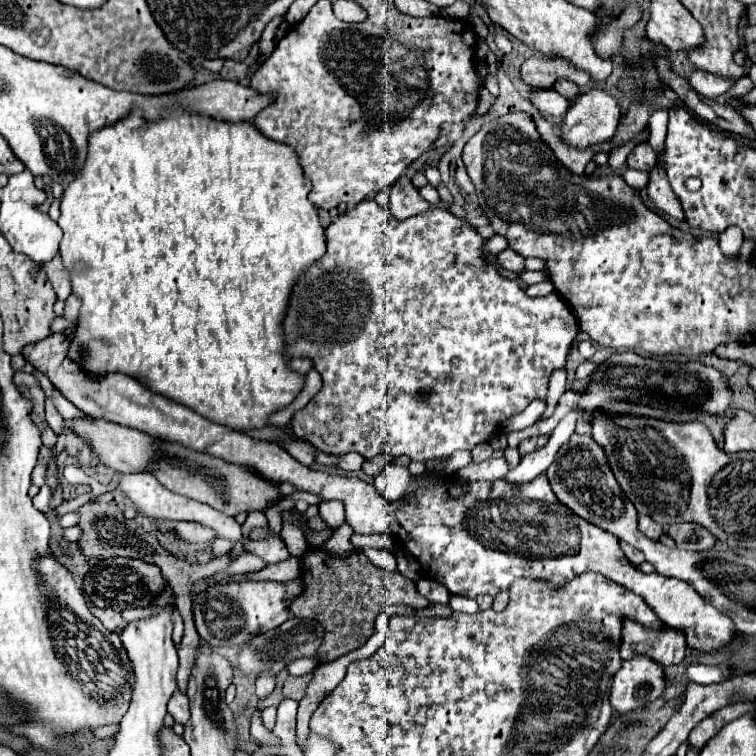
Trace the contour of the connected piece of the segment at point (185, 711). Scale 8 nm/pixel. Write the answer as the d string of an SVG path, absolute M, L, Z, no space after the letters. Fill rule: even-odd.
M175 690L175 694L173 694L171 700L169 700L167 712L175 718L175 722L179 722L179 724L185 726L185 724L189 722L189 704L187 704L187 696L181 694L179 690Z

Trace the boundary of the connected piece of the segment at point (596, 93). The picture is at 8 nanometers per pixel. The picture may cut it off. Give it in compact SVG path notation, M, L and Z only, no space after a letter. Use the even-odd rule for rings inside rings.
M593 88L579 96L567 110L561 124L561 138L577 148L601 144L613 138L619 116L621 104L601 88Z

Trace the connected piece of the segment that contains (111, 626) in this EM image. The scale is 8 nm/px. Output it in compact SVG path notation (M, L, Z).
M91 606L91 612L93 612L93 614L103 622L103 626L105 626L107 630L111 630L111 632L121 634L121 632L123 632L123 628L127 626L127 622L121 618L121 614L119 614L119 612L113 612L111 608L101 610L101 608Z

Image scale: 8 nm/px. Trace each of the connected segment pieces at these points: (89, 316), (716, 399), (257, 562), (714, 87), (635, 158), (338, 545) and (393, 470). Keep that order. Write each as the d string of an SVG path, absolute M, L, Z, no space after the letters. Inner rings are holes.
M171 110L171 114L163 116L159 122L131 126L135 124L135 116L141 116L141 112L131 112L117 124L89 136L87 164L63 192L61 216L57 220L59 228L63 230L61 258L71 276L73 294L81 298L79 320L69 336L67 358L77 362L85 374L127 374L143 382L143 386L147 386L151 392L185 404L207 420L231 430L265 428L269 426L271 414L287 408L305 384L305 376L291 370L289 358L285 356L283 312L287 312L287 296L291 296L295 280L299 280L299 276L307 272L311 264L317 264L327 252L325 232L319 222L317 208L307 198L311 191L311 182L303 176L293 148L265 138L255 126L251 126L251 122L229 124L185 110Z
M635 352L611 354L603 364L599 364L593 370L587 384L583 384L579 388L571 388L561 396L559 406L555 408L553 416L549 416L541 422L535 422L533 426L529 426L525 430L507 434L509 446L519 446L521 440L537 436L537 434L551 434L553 428L557 426L557 422L573 408L585 410L587 420L591 422L591 416L597 410L605 412L605 398L607 400L627 400L627 402L647 404L647 406L663 404L665 408L677 408L677 404L679 404L681 410L687 410L687 406L689 406L691 412L707 412L713 416L723 416L733 402L733 388L717 368L705 366L701 362L677 364L677 362L659 362L653 358L643 358ZM577 390L581 390L581 392L577 392Z
M245 552L245 554L241 554L241 556L237 556L231 564L229 564L229 568L227 568L227 574L241 574L241 572L257 572L257 570L261 570L261 568L265 568L267 564L261 560L261 558L257 558L257 556L253 556L253 554L249 554L249 552Z
M693 70L693 72L689 74L687 82L689 82L689 86L691 86L695 92L699 92L699 94L705 96L705 98L715 98L715 96L727 92L727 90L733 86L733 82L723 80L723 78L719 78L719 76L713 76L713 74L709 74L709 72L703 72L703 70Z
M648 143L637 145L627 157L629 168L651 171L656 164L656 154Z
M343 524L335 534L327 541L323 549L331 552L333 556L347 556L351 552L351 526Z
M387 464L385 470L375 478L375 486L385 500L399 500L413 488L411 480L413 476L405 466Z

